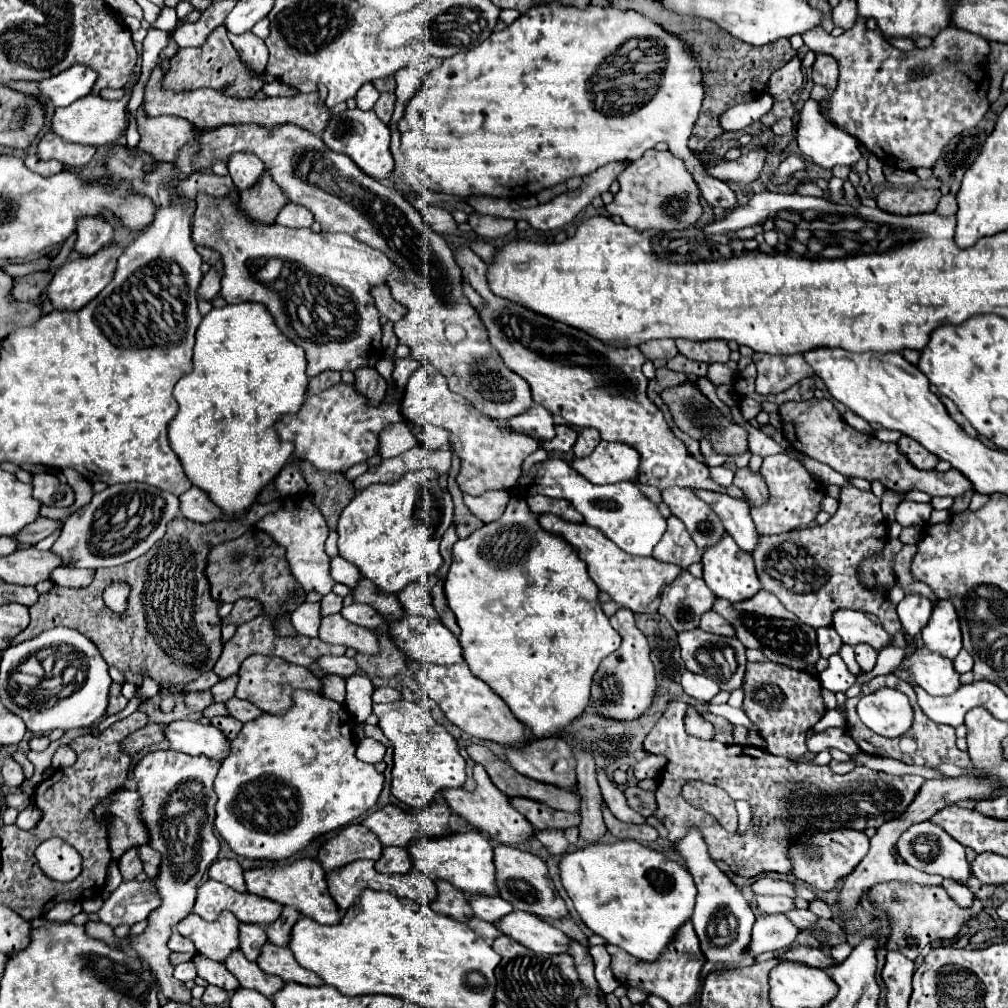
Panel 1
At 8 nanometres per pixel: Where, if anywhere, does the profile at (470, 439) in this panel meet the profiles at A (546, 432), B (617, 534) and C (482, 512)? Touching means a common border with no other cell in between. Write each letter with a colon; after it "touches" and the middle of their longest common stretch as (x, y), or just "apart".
A: touches (521, 432)
B: touches (517, 479)
C: touches (485, 492)

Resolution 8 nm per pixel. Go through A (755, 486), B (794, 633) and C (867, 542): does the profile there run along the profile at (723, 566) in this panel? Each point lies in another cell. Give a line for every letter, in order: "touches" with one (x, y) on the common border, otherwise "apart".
A: apart
B: touches (740, 600)
C: touches (756, 572)

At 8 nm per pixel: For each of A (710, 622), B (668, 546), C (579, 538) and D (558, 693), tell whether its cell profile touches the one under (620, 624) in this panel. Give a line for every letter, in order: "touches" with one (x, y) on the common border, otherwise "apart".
A: apart
B: apart
C: touches (628, 609)
D: touches (605, 656)

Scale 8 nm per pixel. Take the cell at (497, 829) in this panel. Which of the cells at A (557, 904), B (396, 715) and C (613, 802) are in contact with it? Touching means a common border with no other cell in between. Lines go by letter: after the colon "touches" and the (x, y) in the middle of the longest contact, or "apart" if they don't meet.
A: touches (502, 843)
B: touches (450, 788)
C: apart

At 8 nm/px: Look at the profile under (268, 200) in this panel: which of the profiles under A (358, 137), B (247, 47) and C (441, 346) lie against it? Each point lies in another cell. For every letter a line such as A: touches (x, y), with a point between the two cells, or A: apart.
A: apart
B: apart
C: touches (278, 185)

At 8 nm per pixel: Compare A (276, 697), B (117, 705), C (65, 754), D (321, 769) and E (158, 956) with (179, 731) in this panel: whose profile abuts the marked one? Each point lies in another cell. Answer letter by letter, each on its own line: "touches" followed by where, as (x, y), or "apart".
A: apart
B: apart
C: apart
D: touches (228, 752)
E: touches (195, 755)

